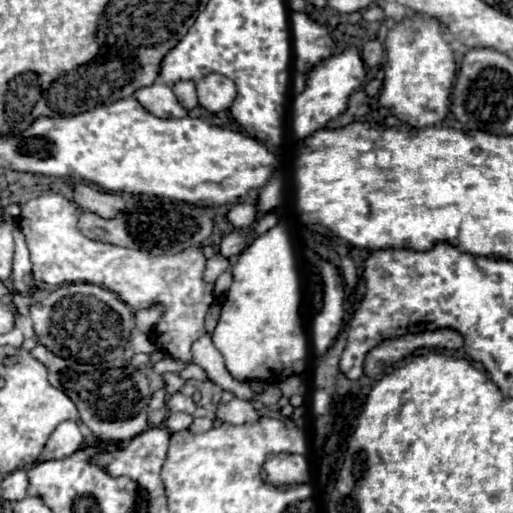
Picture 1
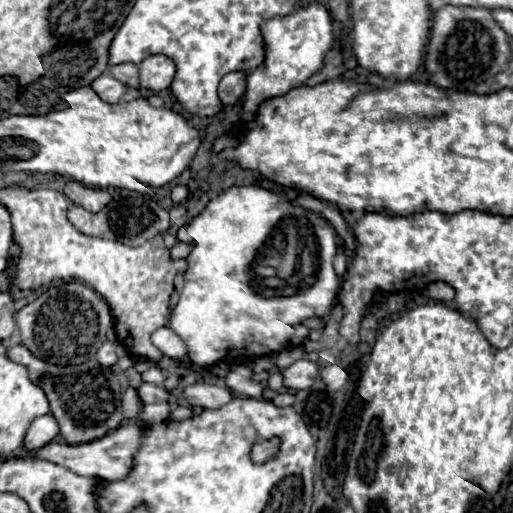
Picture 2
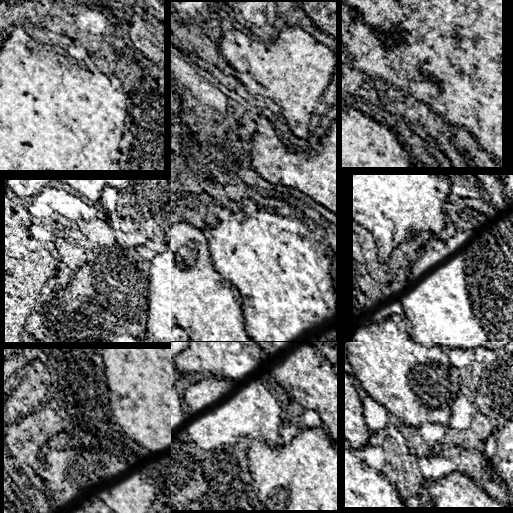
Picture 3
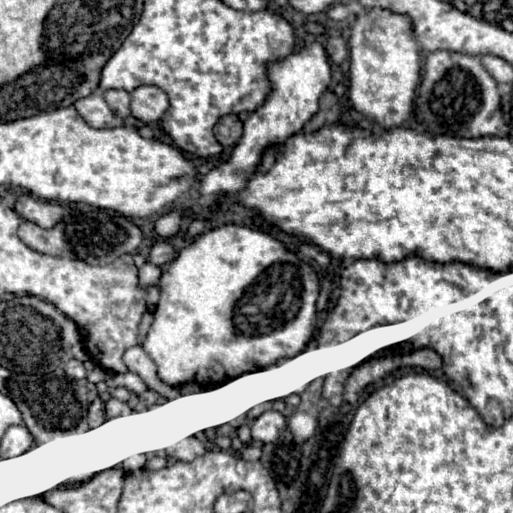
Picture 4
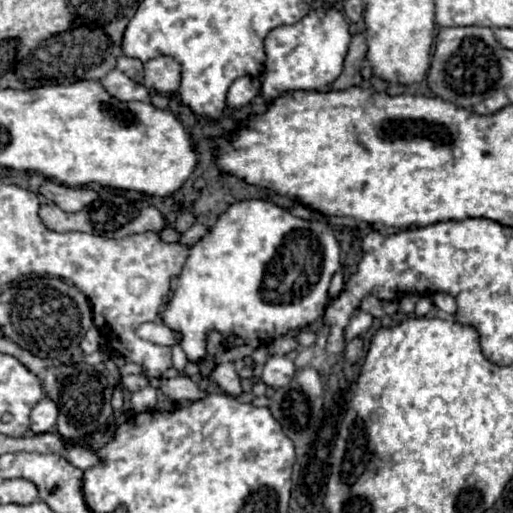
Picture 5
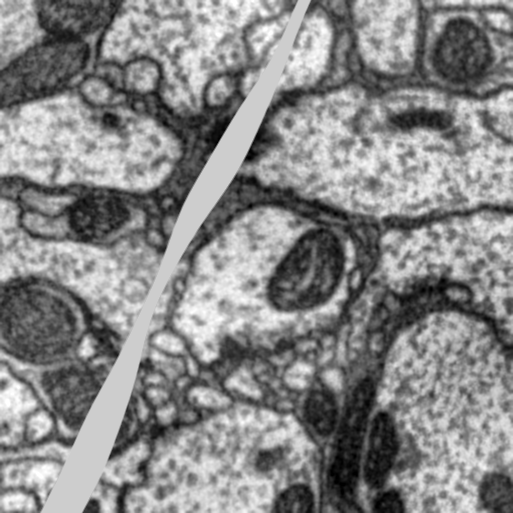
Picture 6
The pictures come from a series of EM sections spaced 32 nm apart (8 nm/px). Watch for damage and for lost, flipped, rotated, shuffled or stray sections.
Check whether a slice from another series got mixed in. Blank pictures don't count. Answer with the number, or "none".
3

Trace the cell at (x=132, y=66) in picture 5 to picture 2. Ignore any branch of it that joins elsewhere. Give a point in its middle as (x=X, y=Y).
(x=127, y=73)

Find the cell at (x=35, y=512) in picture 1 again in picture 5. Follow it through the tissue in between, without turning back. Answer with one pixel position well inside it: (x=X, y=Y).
(x=12, y=492)

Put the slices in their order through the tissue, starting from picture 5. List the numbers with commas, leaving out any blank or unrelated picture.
5, 6, 2, 4, 1

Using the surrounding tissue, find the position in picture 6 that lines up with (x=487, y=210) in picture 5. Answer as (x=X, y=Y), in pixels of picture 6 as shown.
(x=499, y=198)

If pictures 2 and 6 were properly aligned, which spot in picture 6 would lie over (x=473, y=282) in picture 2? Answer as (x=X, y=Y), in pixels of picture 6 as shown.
(x=486, y=286)

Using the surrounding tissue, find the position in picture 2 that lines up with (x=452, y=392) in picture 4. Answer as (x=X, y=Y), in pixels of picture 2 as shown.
(x=461, y=321)

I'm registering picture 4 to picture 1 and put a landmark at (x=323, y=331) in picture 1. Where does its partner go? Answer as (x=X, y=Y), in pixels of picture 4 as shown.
(x=298, y=334)

